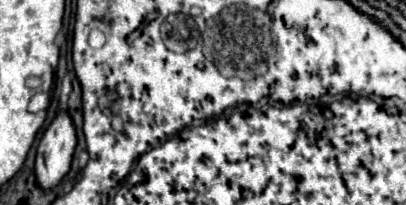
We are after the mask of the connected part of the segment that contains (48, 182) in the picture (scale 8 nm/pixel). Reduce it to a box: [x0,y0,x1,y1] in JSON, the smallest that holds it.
[36,110,76,188]

